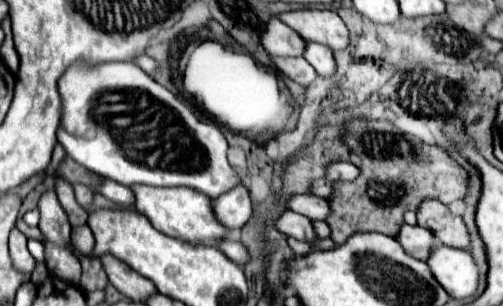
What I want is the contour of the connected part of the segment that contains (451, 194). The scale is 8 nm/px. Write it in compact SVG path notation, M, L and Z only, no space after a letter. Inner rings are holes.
M353 119L345 125L341 141L347 145L351 153L361 159L359 177L355 181L337 181L333 183L333 197L329 199L331 215L327 225L331 227L331 239L335 245L345 243L345 239L357 231L377 231L383 235L395 237L399 225L403 223L405 211L415 211L421 199L437 199L441 203L451 203L463 199L467 193L467 173L461 165L457 165L441 147L427 145L417 141L417 137L399 133L389 121L367 121L367 119Z

